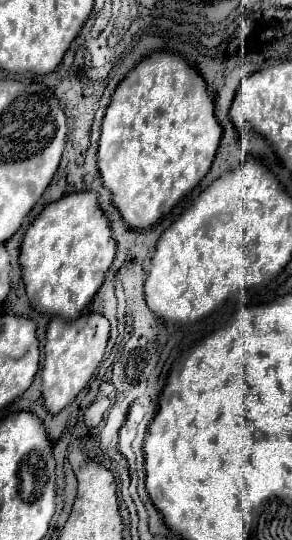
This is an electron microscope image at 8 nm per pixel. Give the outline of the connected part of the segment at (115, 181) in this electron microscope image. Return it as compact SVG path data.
M151 53L145 57L113 93L99 139L99 173L127 227L147 229L167 215L207 175L221 133L205 81L187 65L187 61L175 53Z

